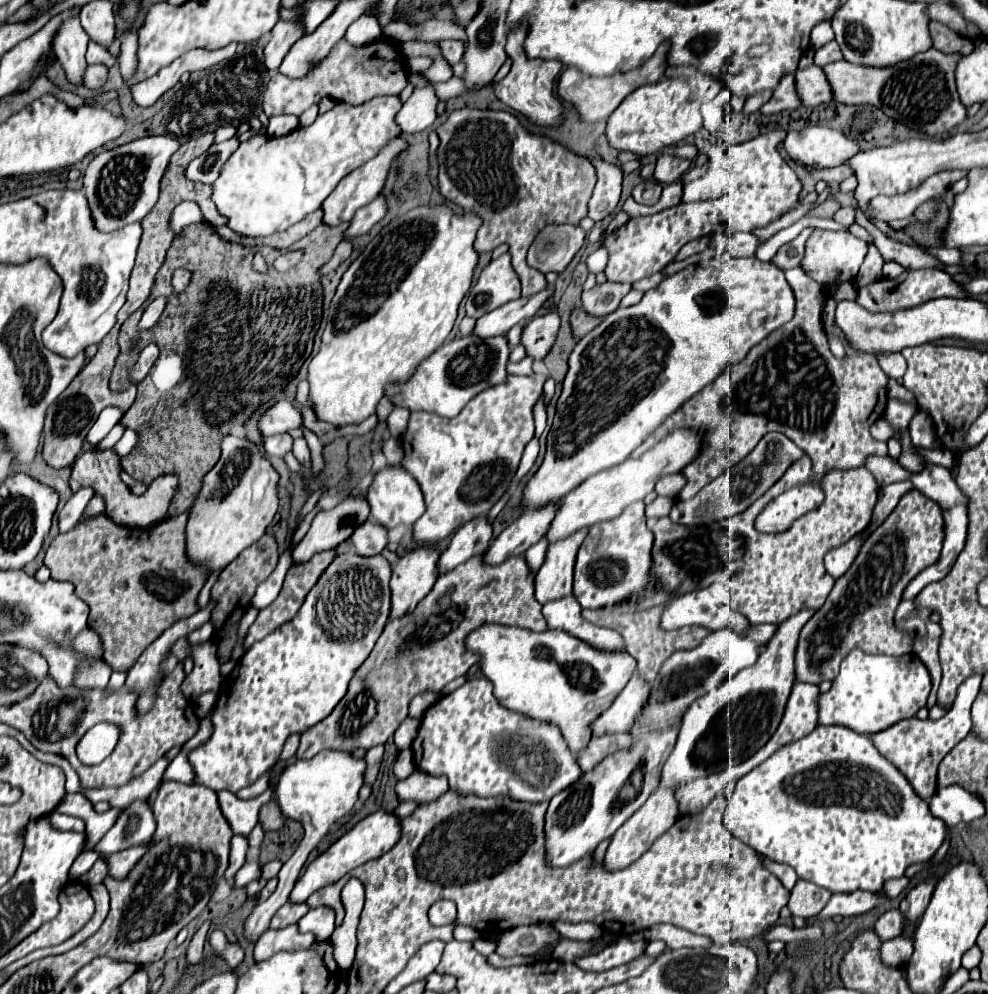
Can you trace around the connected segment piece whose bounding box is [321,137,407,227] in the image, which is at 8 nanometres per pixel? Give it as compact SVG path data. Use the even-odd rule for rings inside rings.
M397 137L395 141L389 141L377 157L373 157L371 161L367 161L365 165L361 165L359 169L355 169L351 175L343 177L343 179L339 181L339 185L333 189L333 193L323 201L323 207L321 207L321 209L323 209L323 223L329 225L329 227L335 227L335 225L339 225L339 223L351 221L351 217L355 215L357 209L369 205L369 203L379 195L379 191L381 191L381 187L383 187L383 183L385 183L385 175L387 175L387 169L389 169L389 165L391 165L391 161L393 161L405 147L407 147L405 141L403 141L401 137Z

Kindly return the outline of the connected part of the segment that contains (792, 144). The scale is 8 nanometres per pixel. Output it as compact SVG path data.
M809 125L803 131L789 131L783 145L791 159L809 165L809 169L841 165L859 151L859 147L841 131L821 125Z

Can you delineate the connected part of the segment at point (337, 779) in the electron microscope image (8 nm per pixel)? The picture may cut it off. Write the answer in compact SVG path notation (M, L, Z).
M321 751L319 755L315 755L311 759L297 759L293 765L287 763L281 769L277 787L275 787L279 807L285 817L295 819L305 827L305 835L303 835L301 845L293 853L293 857L287 863L283 863L283 867L279 871L279 885L277 885L275 893L267 901L259 903L251 911L251 915L245 919L245 939L255 943L269 929L269 921L275 915L275 911L289 901L289 893L291 893L311 849L325 837L329 827L337 819L347 815L353 809L353 805L357 803L357 793L363 787L363 773L365 773L363 759L353 759L349 753L339 753L339 751Z

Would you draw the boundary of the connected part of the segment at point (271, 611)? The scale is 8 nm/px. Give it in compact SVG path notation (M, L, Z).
M323 551L323 553L317 553L311 561L307 563L301 563L301 565L293 565L289 571L287 571L287 577L285 577L285 583L283 583L283 589L277 597L277 601L273 601L269 607L265 607L263 611L259 611L255 623L249 627L247 635L244 640L245 649L249 649L255 641L261 641L265 635L269 635L271 631L275 631L279 625L287 623L289 619L295 617L295 613L299 611L299 607L303 605L303 599L305 595L311 591L311 587L315 585L315 581L319 579L319 573L323 573L323 567L327 567L335 557L335 551Z

